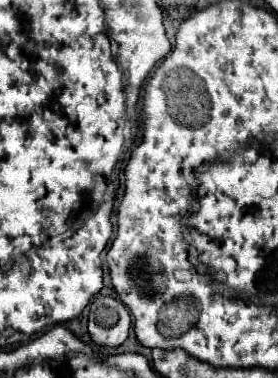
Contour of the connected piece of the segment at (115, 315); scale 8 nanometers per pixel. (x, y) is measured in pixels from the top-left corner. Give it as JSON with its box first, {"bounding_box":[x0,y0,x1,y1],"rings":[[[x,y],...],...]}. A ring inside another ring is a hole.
{"bounding_box":[89,295,131,347],"rings":[[[97,295],[89,307],[89,333],[93,343],[119,347],[127,339],[131,327],[127,307],[111,295]]]}

